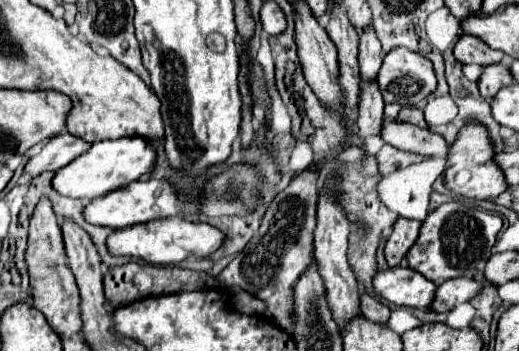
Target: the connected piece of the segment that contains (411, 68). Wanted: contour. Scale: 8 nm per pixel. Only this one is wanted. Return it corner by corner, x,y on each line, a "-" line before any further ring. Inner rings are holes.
394,48
382,60
382,68
378,72
378,86
386,104
398,102
402,106
416,106
436,88
436,76
428,58
406,48

